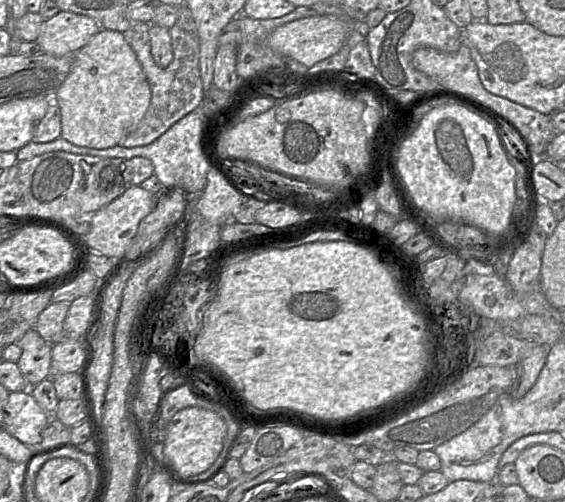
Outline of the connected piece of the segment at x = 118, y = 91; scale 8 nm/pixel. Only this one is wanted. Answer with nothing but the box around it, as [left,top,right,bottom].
[52,29,151,149]

